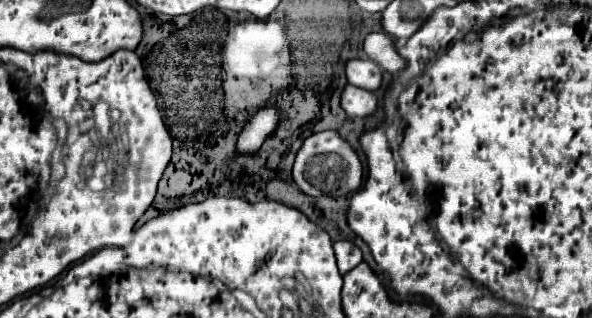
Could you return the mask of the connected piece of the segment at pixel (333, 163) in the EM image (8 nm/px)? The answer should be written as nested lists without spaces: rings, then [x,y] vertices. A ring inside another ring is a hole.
[[[334,130],[318,132],[308,136],[300,146],[292,168],[292,178],[298,188],[308,196],[342,196],[360,188],[362,164],[356,150],[346,140],[342,140],[340,134],[336,134]]]

